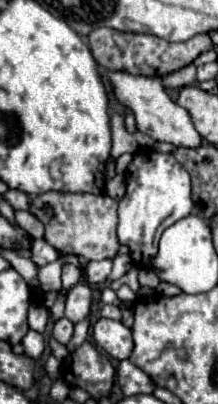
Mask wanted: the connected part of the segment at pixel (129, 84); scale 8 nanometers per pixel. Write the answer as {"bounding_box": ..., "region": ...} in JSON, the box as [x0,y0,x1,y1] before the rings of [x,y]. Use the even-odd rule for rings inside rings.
{"bounding_box":[102,71,202,147],"region":[[[104,71],[102,75],[108,77],[118,103],[122,103],[124,107],[128,107],[134,113],[138,131],[150,135],[156,141],[166,141],[176,147],[198,147],[202,143],[202,137],[194,129],[190,113],[168,97],[162,81],[158,77],[130,75],[126,71]]]}

